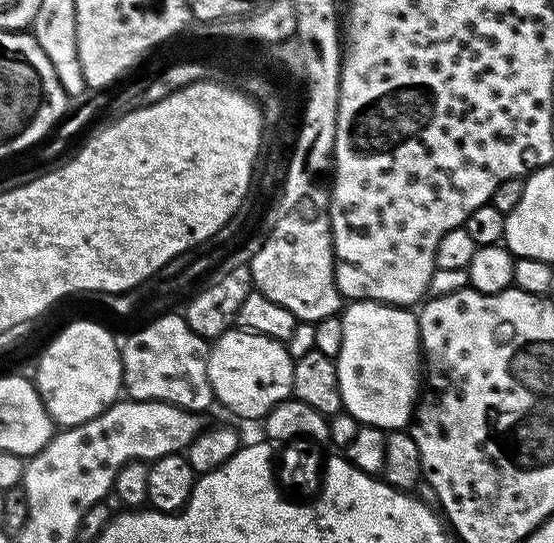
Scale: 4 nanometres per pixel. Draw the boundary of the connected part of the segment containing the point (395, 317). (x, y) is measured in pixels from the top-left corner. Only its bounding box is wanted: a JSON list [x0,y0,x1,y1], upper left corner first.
[336,301,420,390]

